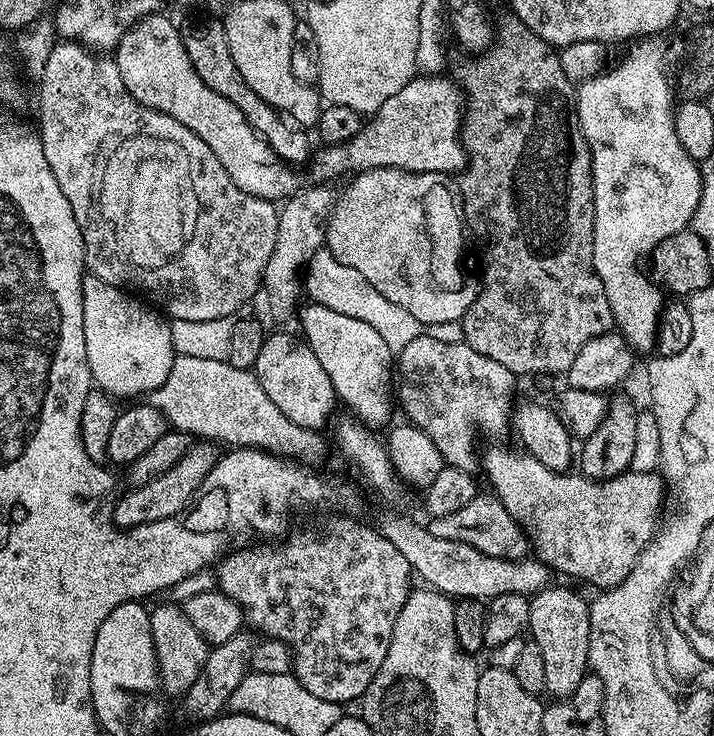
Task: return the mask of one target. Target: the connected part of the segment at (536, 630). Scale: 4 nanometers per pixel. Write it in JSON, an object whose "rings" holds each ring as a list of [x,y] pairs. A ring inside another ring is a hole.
{"rings":[[[541,588],[529,599],[530,638],[542,650],[546,670],[546,692],[549,697],[559,698],[574,694],[578,682],[589,675],[588,655],[590,654],[590,604],[572,588]]]}

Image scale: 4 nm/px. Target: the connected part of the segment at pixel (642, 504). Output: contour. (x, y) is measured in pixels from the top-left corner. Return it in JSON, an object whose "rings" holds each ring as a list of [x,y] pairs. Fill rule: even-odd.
{"rings":[[[488,448],[485,452],[483,449],[482,472],[483,468],[485,474],[488,475],[489,482],[492,483],[491,491],[500,499],[502,506],[506,506],[508,513],[530,533],[530,544],[534,549],[535,559],[548,565],[553,573],[561,572],[564,576],[573,576],[574,579],[581,580],[584,584],[593,584],[596,590],[607,590],[623,582],[626,578],[626,574],[630,574],[630,570],[634,570],[634,562],[638,562],[642,550],[657,535],[658,529],[656,529],[656,519],[659,518],[660,507],[664,504],[664,487],[666,488],[665,481],[662,479],[659,471],[633,472],[629,470],[609,480],[597,482],[583,474],[575,474],[576,476],[572,476],[573,474],[555,472],[546,466],[542,466],[542,462],[538,462],[538,458],[534,458],[528,452],[520,450],[511,452],[508,448]]]}

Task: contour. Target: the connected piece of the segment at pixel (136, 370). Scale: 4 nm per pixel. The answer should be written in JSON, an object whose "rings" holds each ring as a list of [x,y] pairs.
{"rings":[[[88,274],[81,279],[80,285],[84,299],[82,322],[86,334],[86,358],[95,387],[113,398],[140,398],[143,397],[140,396],[143,392],[144,395],[152,393],[166,380],[166,374],[170,374],[170,366],[177,358],[171,340],[171,323],[159,311],[149,307],[143,299],[129,294],[125,289],[115,288],[110,282],[102,282],[102,278]]]}

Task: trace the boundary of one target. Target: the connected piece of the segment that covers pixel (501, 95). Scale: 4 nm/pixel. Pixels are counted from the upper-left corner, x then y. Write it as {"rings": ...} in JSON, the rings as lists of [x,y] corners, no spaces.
{"rings":[[[511,14],[494,28],[494,39],[479,54],[469,55],[456,68],[454,79],[464,93],[462,109],[462,139],[466,153],[466,163],[458,176],[458,199],[466,221],[466,228],[488,247],[488,257],[484,260],[484,280],[479,281],[478,291],[470,310],[466,310],[462,321],[464,329],[463,343],[468,344],[478,354],[486,354],[486,358],[494,358],[501,366],[506,366],[518,378],[536,376],[539,372],[560,372],[566,374],[570,370],[570,362],[574,362],[578,350],[590,342],[590,338],[598,338],[603,332],[613,331],[614,321],[610,310],[610,301],[606,298],[606,290],[602,286],[602,278],[594,270],[594,190],[592,189],[592,155],[584,137],[582,126],[576,113],[576,97],[573,81],[569,80],[557,49],[548,44],[534,30]]]}

